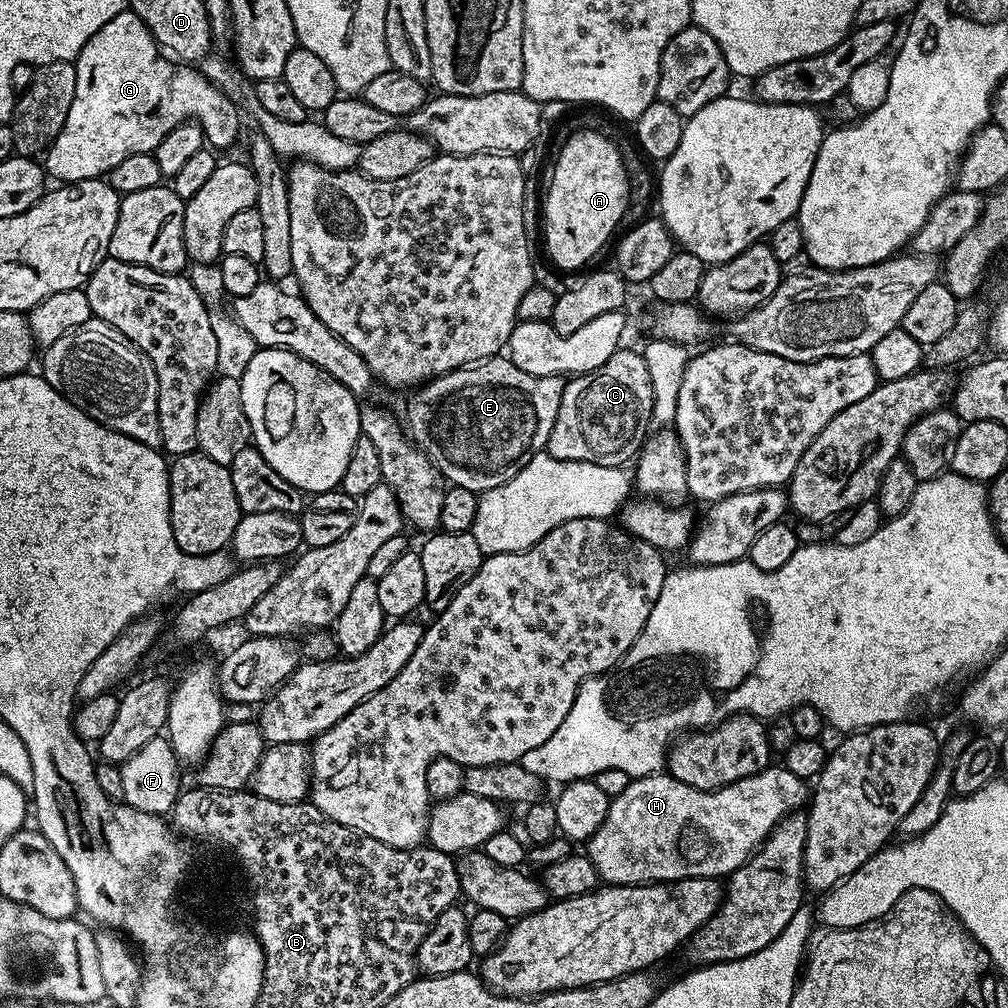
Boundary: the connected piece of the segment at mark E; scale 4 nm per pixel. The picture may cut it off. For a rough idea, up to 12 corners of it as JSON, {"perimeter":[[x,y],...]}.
{"perimeter":[[507,358],[407,393],[402,427],[477,494],[547,449],[565,381]]}

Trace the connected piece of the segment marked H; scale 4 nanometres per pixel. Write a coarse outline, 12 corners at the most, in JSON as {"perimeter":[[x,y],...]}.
{"perimeter":[[629,779],[586,842],[608,886],[727,878],[810,788]]}

